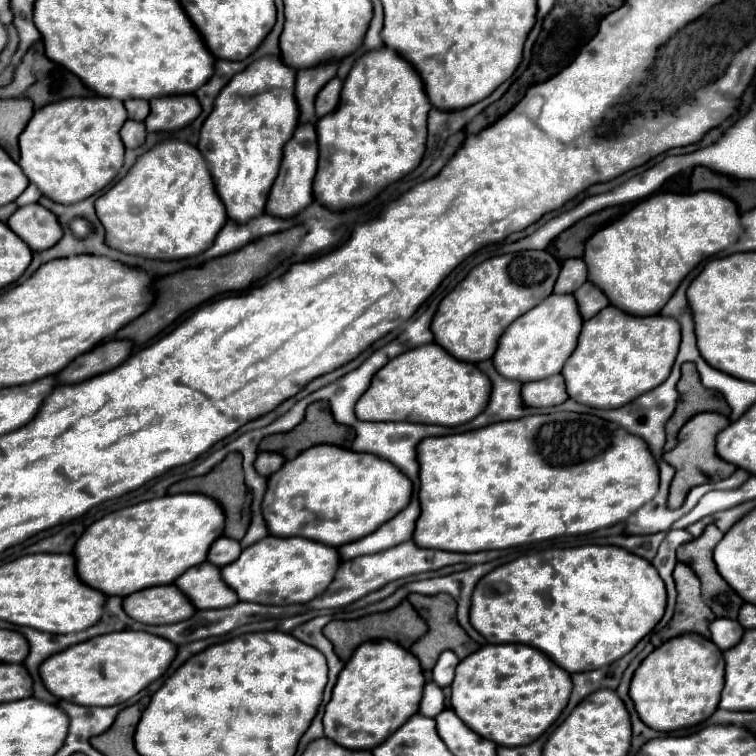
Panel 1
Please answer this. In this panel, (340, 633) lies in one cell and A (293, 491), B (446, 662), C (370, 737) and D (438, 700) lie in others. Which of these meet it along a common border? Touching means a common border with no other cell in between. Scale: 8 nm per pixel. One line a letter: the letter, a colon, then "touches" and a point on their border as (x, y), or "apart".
A: apart
B: apart
C: touches (377, 639)
D: apart

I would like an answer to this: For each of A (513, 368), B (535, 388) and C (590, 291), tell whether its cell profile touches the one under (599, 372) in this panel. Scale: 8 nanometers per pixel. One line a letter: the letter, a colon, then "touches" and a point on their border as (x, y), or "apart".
A: touches (574, 348)
B: touches (564, 385)
C: touches (597, 313)

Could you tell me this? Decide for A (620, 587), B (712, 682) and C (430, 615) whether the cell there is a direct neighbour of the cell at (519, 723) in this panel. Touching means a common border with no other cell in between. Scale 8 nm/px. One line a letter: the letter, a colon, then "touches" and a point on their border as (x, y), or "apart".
A: touches (536, 649)
B: apart
C: touches (470, 654)

